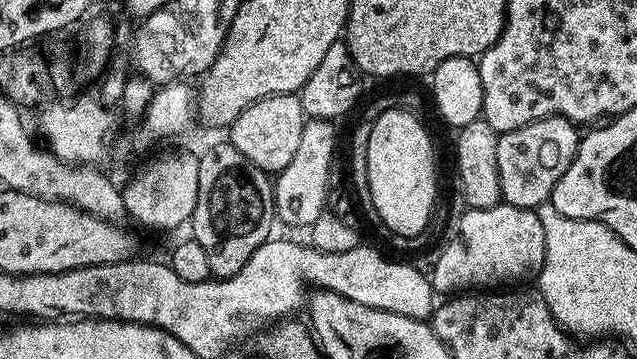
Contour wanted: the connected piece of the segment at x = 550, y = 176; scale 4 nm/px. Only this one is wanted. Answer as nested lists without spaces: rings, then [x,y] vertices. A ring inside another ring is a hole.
[[[545,117],[499,136],[496,163],[500,167],[500,187],[505,204],[537,210],[539,205],[549,202],[556,183],[574,162],[574,129],[575,122],[568,119]]]

